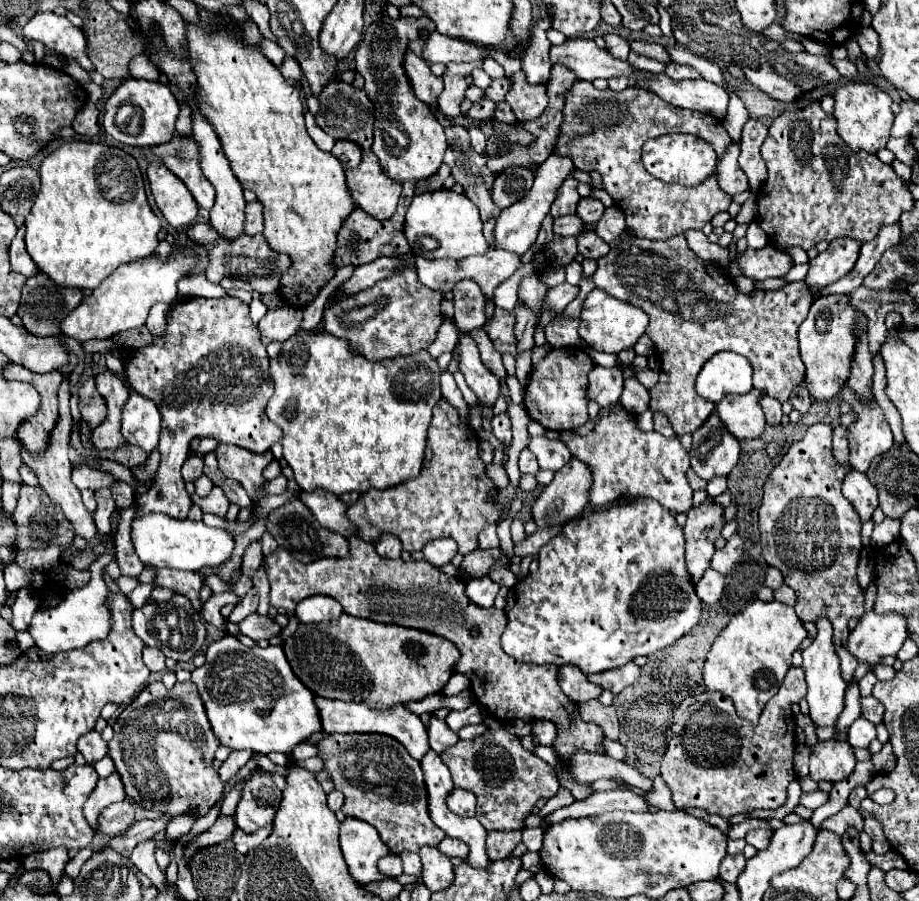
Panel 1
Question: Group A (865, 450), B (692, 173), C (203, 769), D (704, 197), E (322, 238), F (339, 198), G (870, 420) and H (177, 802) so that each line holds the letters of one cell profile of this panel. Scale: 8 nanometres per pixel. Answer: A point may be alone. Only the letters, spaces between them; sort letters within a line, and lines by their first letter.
A G
B
C H
D
E F

